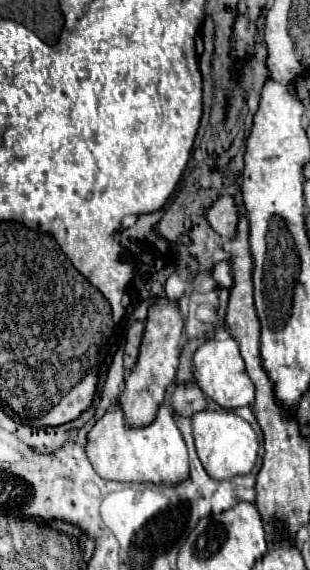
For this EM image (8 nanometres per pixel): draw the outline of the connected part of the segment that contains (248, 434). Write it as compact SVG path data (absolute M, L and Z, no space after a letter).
M200 411L192 417L192 429L198 457L212 479L224 481L236 475L248 475L254 469L258 459L258 437L250 423L234 411Z

